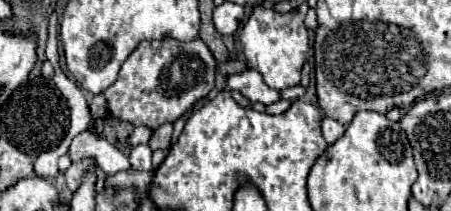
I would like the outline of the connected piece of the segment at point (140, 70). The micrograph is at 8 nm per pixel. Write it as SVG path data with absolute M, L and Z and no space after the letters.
M164 37L158 41L142 41L128 55L118 71L118 79L104 91L110 113L132 125L156 129L164 123L174 123L196 101L206 97L214 87L216 61L202 39L190 43Z

